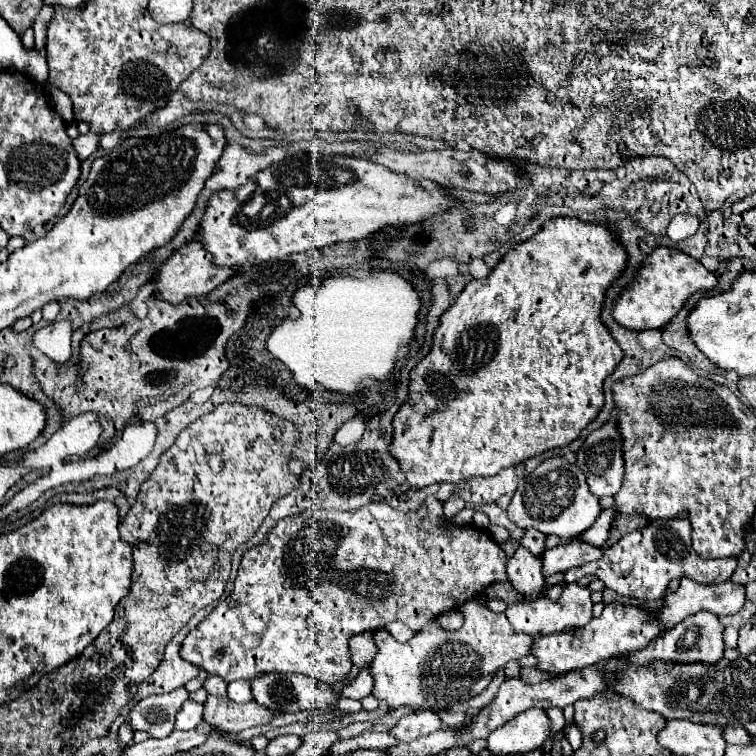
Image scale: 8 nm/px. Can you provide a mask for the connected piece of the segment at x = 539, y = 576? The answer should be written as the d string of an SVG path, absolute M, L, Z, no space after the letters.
M518 546L514 556L508 560L508 580L514 590L524 596L546 592L542 560L524 546Z

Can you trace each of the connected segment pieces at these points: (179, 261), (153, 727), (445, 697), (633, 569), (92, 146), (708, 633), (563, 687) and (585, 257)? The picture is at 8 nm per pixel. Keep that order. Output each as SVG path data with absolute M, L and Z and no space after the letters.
M190 242L186 246L182 246L180 250L176 250L156 272L154 278L158 278L158 286L156 286L156 294L168 302L182 302L190 296L204 296L208 292L212 292L216 286L220 286L224 280L228 280L230 276L234 276L238 272L238 268L232 266L216 266L212 254L200 244L200 242Z
M186 688L162 696L148 696L140 700L128 714L134 730L144 730L152 738L166 738L174 728L176 710L188 700Z
M476 600L464 604L462 614L464 626L460 630L448 632L440 624L426 624L406 644L396 642L388 630L378 630L374 634L378 654L370 664L374 676L372 694L376 700L386 702L392 708L452 708L454 704L480 694L506 662L532 654L534 640L528 638L528 634L514 632L504 614L494 614L476 606Z
M678 518L654 520L648 526L632 534L626 534L614 546L606 548L600 560L566 570L566 582L572 584L592 574L600 578L608 588L616 590L622 596L648 602L648 600L662 598L668 582L674 578L688 576L702 584L718 584L718 582L730 580L730 576L734 574L738 566L738 558L732 556L732 558L722 558L722 560L704 560L696 554L696 550L692 550L690 534L692 534L692 526L688 520L678 520Z
M88 132L88 134L84 134L84 136L78 136L78 138L74 140L74 148L76 148L78 160L84 162L90 154L94 154L94 152L96 152L96 144L98 144L98 136L92 134L92 132Z
M700 612L694 614L692 618L682 620L680 624L676 624L674 628L666 630L660 638L656 638L656 642L650 642L646 650L638 650L638 652L630 652L624 658L628 658L630 662L636 664L648 664L652 660L670 660L670 662L704 662L704 664L712 664L718 662L724 654L724 642L722 642L722 630L724 626L720 624L720 620L714 614L708 612Z
M602 664L588 666L588 668L582 668L582 670L570 670L568 674L560 674L550 682L540 682L540 684L532 684L532 686L524 684L520 678L506 678L502 682L502 686L498 688L496 696L492 698L492 702L488 706L480 708L476 712L476 716L472 718L470 726L464 726L458 732L456 746L464 748L474 740L480 740L480 738L486 740L492 730L504 726L508 720L512 720L516 714L520 714L520 712L524 712L528 708L544 708L544 710L552 708L552 706L564 708L566 704L574 704L580 698L590 698L590 696L606 692L606 690L608 690L608 680L602 678Z
M552 218L544 224L544 228L526 240L524 244L518 244L512 248L488 274L484 280L472 280L466 284L466 288L460 292L456 302L440 316L440 324L434 330L432 348L426 354L424 360L420 360L410 374L410 390L406 402L400 406L400 410L394 416L394 434L392 442L388 446L388 452L396 462L400 464L400 470L406 474L406 480L410 488L418 490L430 484L438 482L460 482L470 480L478 476L496 476L504 468L512 468L522 464L528 458L534 458L546 450L568 446L572 440L580 436L580 432L592 422L604 404L602 384L608 374L616 368L616 364L622 360L622 350L610 336L610 332L600 322L600 306L604 300L606 288L618 278L618 274L626 266L626 252L622 244L614 238L614 234L600 224L584 224L576 218Z

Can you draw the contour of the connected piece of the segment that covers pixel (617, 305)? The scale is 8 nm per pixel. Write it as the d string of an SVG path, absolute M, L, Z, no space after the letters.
M654 248L644 260L634 280L616 296L612 306L612 318L630 330L648 330L648 328L662 328L668 324L682 304L700 290L710 290L716 286L716 276L708 272L698 260L690 258L688 254L676 248Z

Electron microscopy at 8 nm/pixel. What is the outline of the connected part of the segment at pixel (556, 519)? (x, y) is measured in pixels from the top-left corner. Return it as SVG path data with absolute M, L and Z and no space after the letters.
M564 456L546 458L530 476L522 478L508 506L508 518L516 526L526 530L536 528L544 534L556 534L564 540L582 536L596 522L600 512L600 500L590 492L586 476Z

